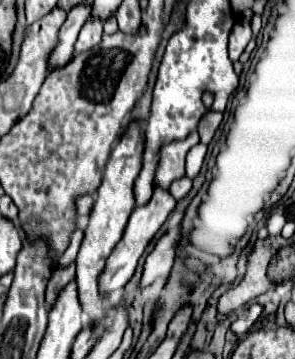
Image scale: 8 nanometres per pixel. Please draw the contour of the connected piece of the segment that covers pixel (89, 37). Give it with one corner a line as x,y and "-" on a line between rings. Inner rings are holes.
89,16
87,22
83,24
81,28
81,34
79,34
79,40
75,44
75,52
83,52
85,48
91,48
95,44
99,44
101,40
101,34
103,34
103,22
97,18
97,16

